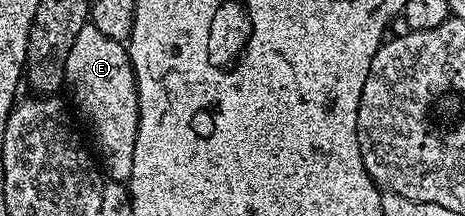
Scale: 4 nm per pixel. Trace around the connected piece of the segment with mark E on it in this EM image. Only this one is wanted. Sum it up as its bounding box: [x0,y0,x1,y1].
[65,22,139,181]

